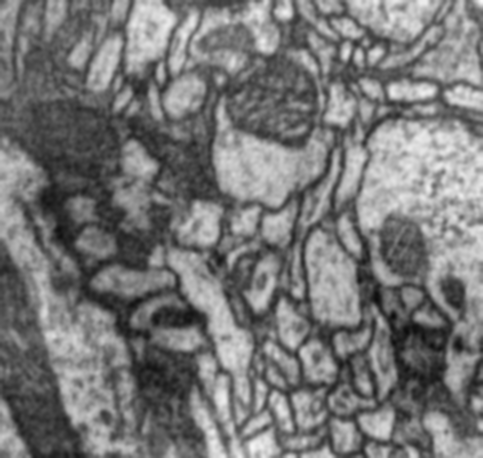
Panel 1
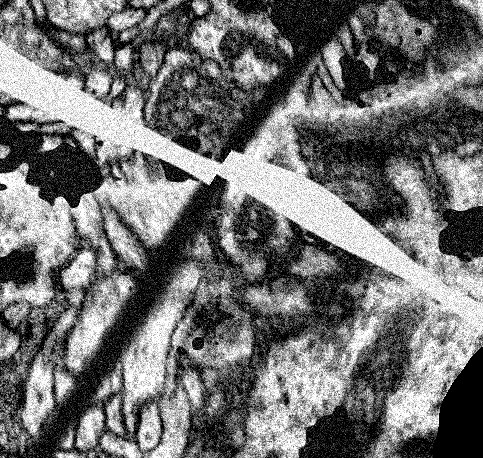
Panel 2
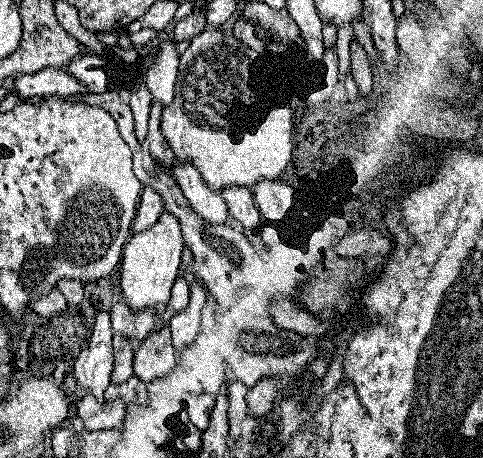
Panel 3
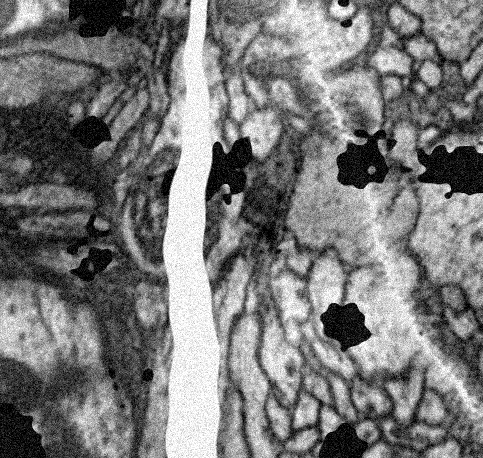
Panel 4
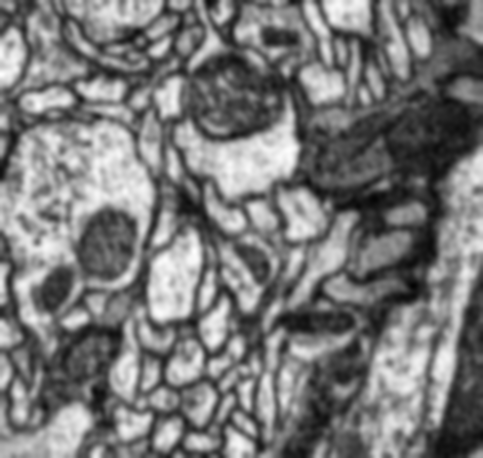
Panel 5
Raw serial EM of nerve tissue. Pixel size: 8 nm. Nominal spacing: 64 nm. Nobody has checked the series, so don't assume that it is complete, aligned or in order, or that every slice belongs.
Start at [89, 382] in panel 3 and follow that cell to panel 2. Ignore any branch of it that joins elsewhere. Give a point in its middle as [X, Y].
[38, 400]

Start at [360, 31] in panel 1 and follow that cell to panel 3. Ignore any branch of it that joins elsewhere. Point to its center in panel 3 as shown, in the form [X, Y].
[162, 12]

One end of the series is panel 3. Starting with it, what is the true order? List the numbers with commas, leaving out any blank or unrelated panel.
3, 5, 1, 2, 4

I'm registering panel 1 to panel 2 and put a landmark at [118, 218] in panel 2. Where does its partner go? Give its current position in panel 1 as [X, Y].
[320, 193]

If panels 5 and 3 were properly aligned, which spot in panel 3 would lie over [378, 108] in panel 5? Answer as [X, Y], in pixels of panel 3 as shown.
[367, 118]

